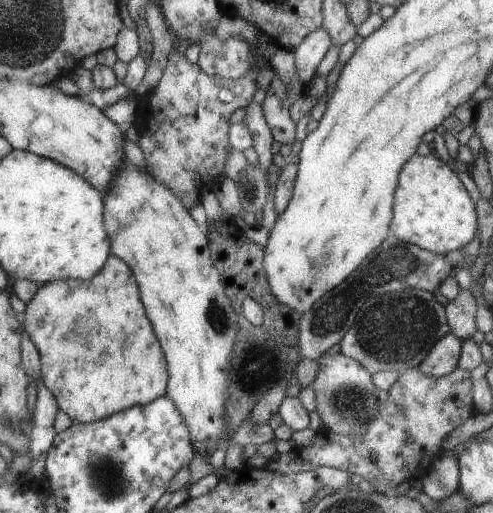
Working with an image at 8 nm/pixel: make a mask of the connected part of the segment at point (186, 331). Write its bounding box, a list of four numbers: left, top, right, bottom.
[104,163,240,463]

